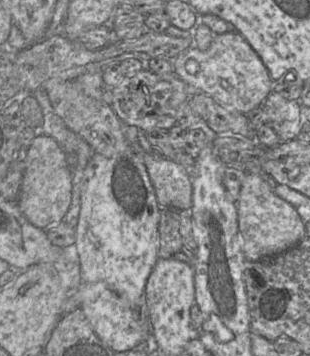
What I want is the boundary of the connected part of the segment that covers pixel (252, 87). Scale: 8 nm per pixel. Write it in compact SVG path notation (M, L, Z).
M237 31L215 35L210 48L201 51L192 46L172 60L174 74L184 81L196 93L203 93L227 109L250 115L257 110L273 91L273 80L259 55L253 50L246 39Z

